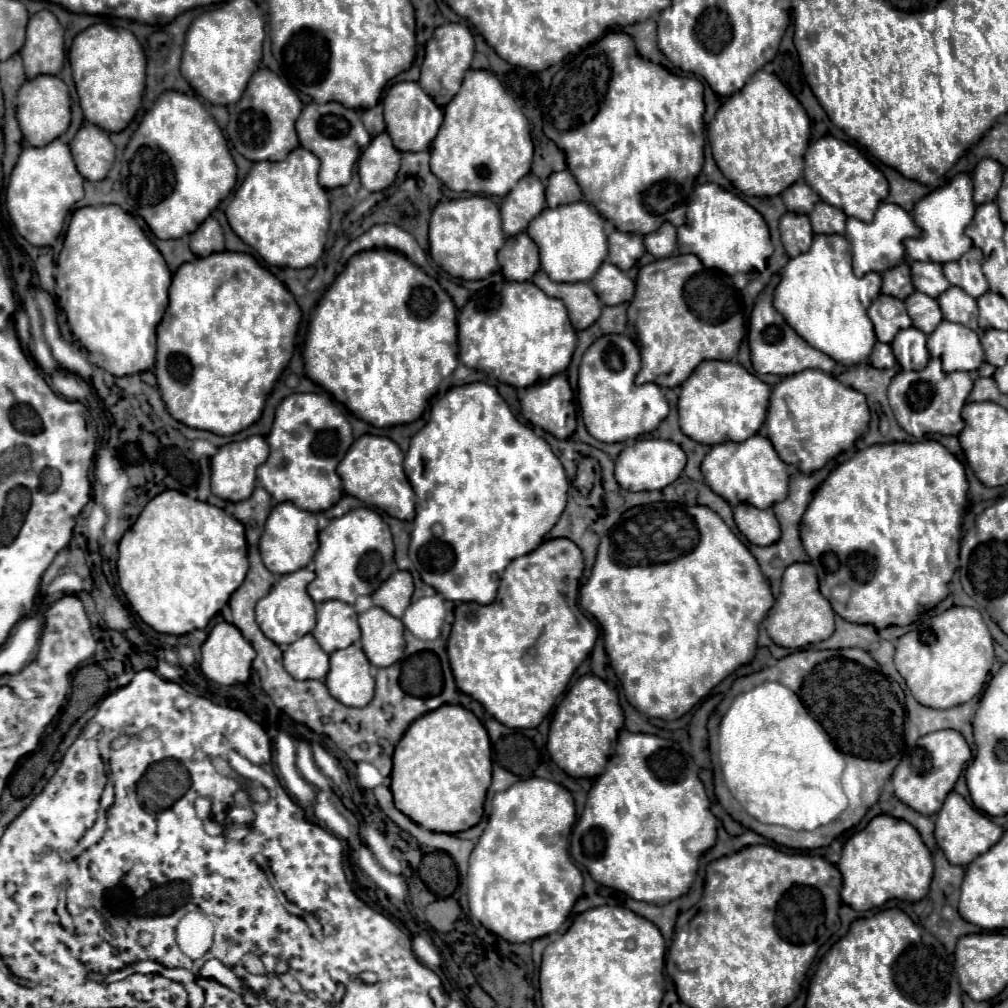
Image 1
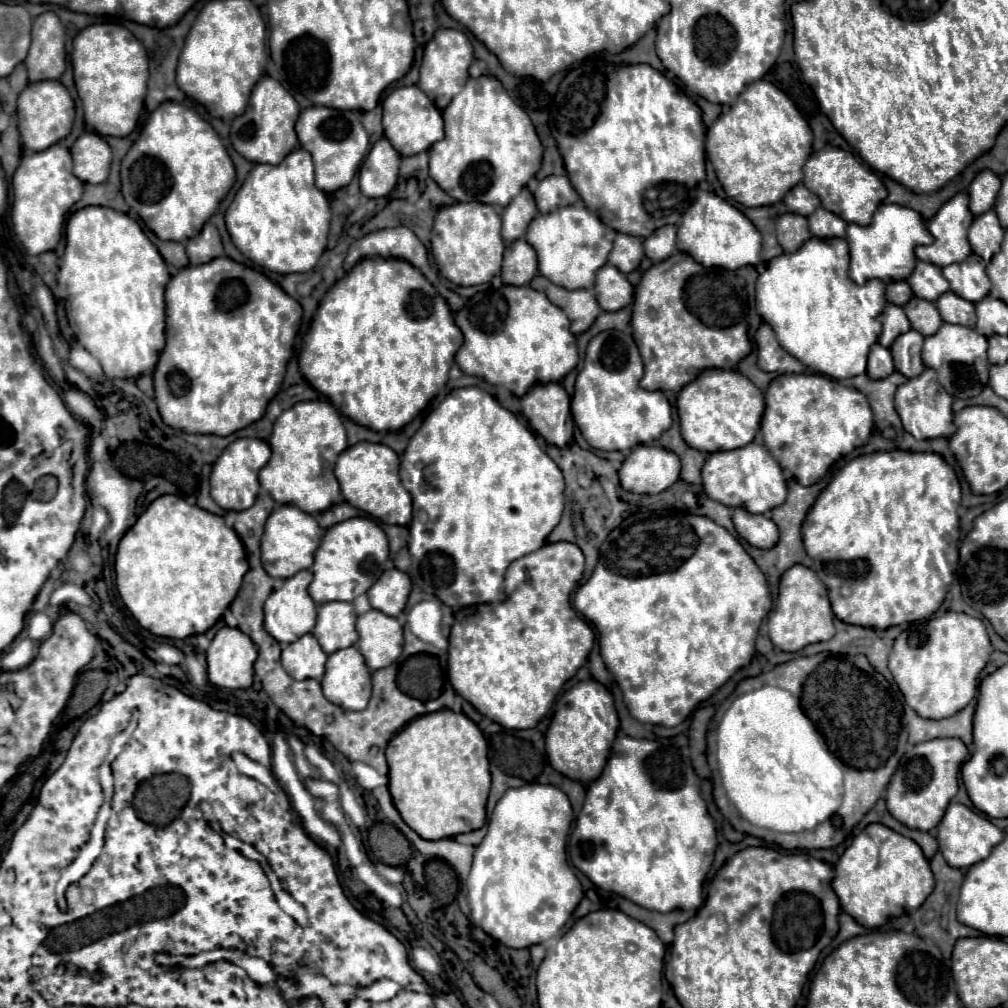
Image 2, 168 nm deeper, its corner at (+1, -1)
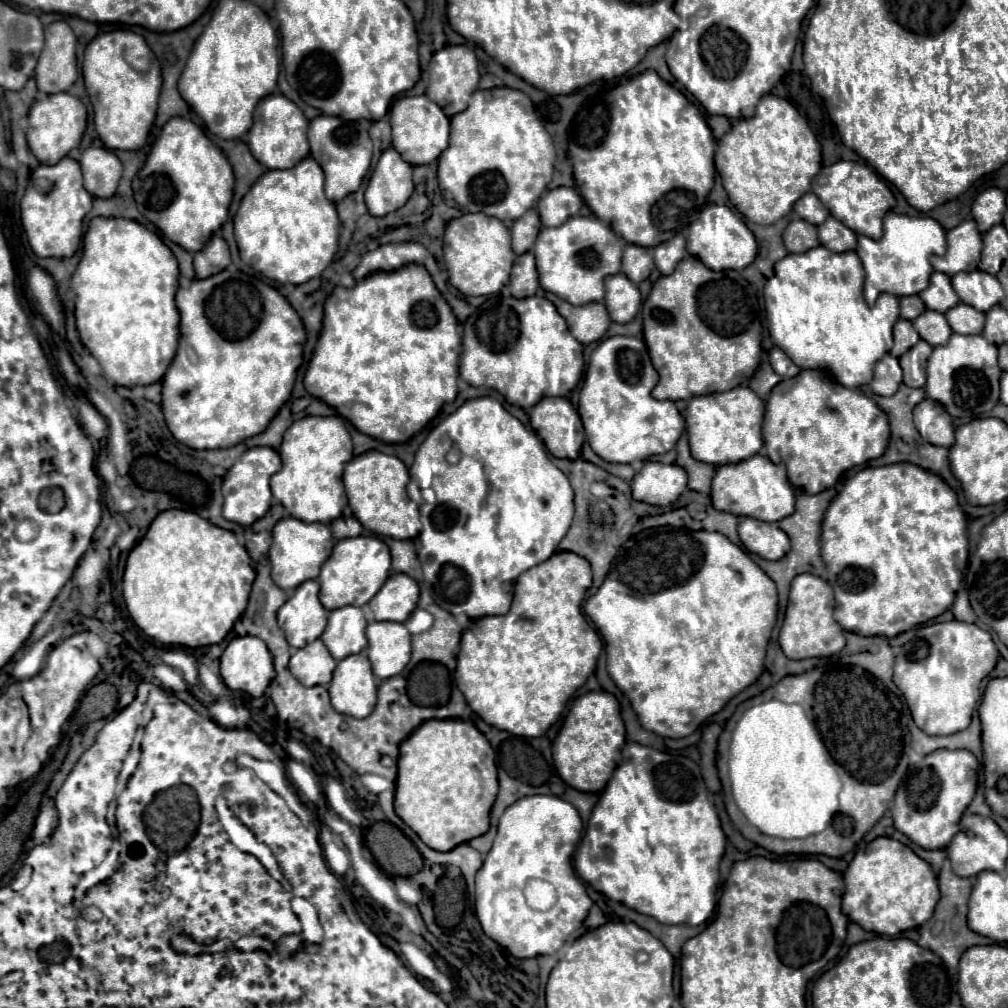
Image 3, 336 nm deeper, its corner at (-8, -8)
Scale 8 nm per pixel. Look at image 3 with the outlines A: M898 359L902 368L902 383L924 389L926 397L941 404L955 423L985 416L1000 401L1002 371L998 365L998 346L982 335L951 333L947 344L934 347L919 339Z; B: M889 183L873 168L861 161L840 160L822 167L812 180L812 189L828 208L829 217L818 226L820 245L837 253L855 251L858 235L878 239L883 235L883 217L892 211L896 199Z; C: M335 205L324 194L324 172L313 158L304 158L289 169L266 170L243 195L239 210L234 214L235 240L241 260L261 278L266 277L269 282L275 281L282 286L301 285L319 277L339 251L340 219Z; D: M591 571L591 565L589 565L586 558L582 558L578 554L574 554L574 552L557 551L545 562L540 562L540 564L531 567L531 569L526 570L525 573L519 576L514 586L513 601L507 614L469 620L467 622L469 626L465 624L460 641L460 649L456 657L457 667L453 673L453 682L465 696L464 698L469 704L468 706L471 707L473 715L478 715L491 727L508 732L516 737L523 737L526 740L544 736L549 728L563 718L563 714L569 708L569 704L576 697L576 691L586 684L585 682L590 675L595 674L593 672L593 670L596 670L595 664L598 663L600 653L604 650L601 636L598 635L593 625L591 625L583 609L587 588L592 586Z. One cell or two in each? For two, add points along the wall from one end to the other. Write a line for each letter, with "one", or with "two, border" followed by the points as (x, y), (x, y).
A: two, border (933, 347), (927, 358), (924, 388)
B: two, border (830, 215), (832, 214), (857, 235)
C: one
D: one

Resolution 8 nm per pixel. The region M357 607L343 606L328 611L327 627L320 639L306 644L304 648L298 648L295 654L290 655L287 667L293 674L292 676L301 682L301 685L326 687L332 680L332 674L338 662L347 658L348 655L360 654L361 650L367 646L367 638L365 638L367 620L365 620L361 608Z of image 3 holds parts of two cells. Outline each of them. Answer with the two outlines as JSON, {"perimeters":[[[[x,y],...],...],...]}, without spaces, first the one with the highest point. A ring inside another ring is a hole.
{"perimeters":[[[[343,606],[328,611],[328,623],[320,640],[337,662],[348,655],[360,654],[367,646],[367,620],[358,606]]],[[[318,639],[290,655],[287,667],[301,685],[326,687],[332,680],[337,664],[325,644]]]]}

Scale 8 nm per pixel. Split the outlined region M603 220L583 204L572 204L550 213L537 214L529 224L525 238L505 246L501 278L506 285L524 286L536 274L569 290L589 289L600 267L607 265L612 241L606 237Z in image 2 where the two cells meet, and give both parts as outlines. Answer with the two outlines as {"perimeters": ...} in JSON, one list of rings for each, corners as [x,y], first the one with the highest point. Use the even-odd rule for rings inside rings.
{"perimeters":[[[[572,204],[550,213],[537,214],[529,224],[525,238],[534,247],[537,259],[537,272],[552,283],[569,290],[589,289],[595,283],[600,267],[607,265],[612,241],[606,237],[603,220],[583,204]]],[[[526,238],[515,239],[505,246],[501,278],[506,285],[524,286],[538,274],[538,259],[534,247]]]]}

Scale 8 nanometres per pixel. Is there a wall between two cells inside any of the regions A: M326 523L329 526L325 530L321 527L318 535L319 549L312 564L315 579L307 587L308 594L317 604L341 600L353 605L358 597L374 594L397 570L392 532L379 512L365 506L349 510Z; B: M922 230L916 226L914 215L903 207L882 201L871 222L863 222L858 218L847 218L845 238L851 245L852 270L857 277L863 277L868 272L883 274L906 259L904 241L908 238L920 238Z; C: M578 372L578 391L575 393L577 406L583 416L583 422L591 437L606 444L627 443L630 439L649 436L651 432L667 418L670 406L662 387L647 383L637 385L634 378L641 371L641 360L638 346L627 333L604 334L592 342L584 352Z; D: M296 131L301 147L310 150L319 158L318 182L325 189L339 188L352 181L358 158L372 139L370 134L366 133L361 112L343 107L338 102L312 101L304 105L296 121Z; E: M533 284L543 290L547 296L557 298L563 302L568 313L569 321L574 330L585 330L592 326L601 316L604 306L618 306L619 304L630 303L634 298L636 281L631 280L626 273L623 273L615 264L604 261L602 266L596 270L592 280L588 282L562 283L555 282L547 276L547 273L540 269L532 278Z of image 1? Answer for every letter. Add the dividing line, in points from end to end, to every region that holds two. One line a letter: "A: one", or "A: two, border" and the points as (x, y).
A: one
B: one
C: one
D: one
E: two, border (588, 282), (588, 285), (604, 305)

